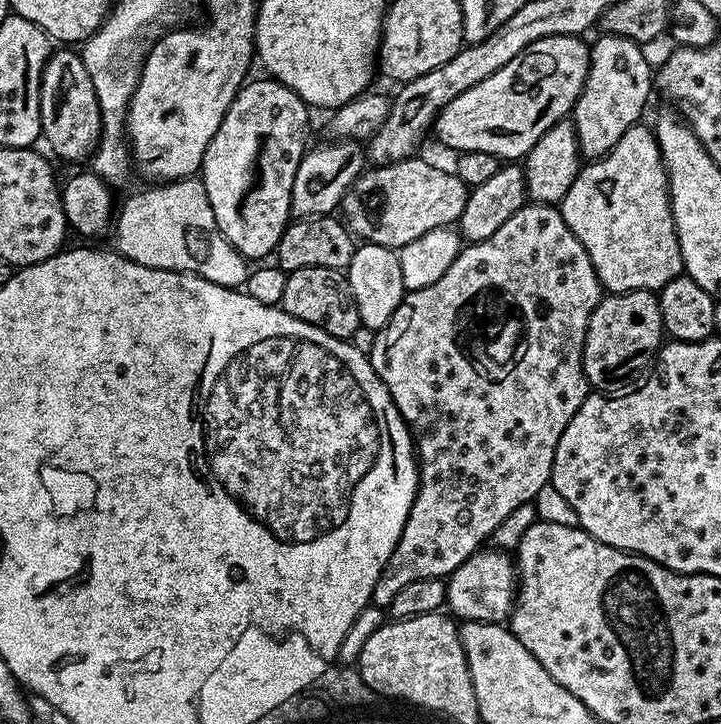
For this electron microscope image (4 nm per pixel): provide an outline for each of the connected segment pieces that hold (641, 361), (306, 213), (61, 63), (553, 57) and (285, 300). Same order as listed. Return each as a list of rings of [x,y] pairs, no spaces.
[[[634,290],[605,295],[588,323],[584,343],[584,377],[593,389],[608,390],[604,388],[642,371],[644,367],[647,369],[660,351],[665,336],[656,292]]]
[[[347,138],[329,139],[329,144],[309,147],[294,174],[291,215],[296,218],[327,217],[341,207],[344,195],[366,168],[366,148],[361,141]]]
[[[60,46],[49,55],[40,75],[40,130],[43,139],[64,160],[87,161],[100,135],[100,103],[92,74],[86,70],[79,51]]]
[[[551,36],[536,40],[518,58],[510,58],[506,66],[494,70],[490,78],[482,78],[478,86],[470,86],[458,98],[447,104],[436,116],[434,133],[448,148],[453,148],[453,153],[473,152],[482,150],[482,154],[495,156],[501,162],[520,162],[527,156],[529,150],[560,120],[565,119],[576,105],[578,94],[586,80],[588,73],[588,54],[590,51],[587,43],[578,36]]]
[[[310,265],[288,273],[286,290],[282,293],[279,307],[286,314],[322,330],[339,340],[351,341],[354,330],[361,328],[358,306],[343,271],[326,266]]]

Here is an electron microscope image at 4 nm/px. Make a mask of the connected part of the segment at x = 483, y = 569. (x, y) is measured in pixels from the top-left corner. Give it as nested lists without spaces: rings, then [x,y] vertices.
[[[477,550],[458,570],[447,577],[447,607],[452,607],[451,615],[465,620],[490,620],[504,622],[509,619],[516,598],[518,577],[513,557],[504,550],[484,552]]]

